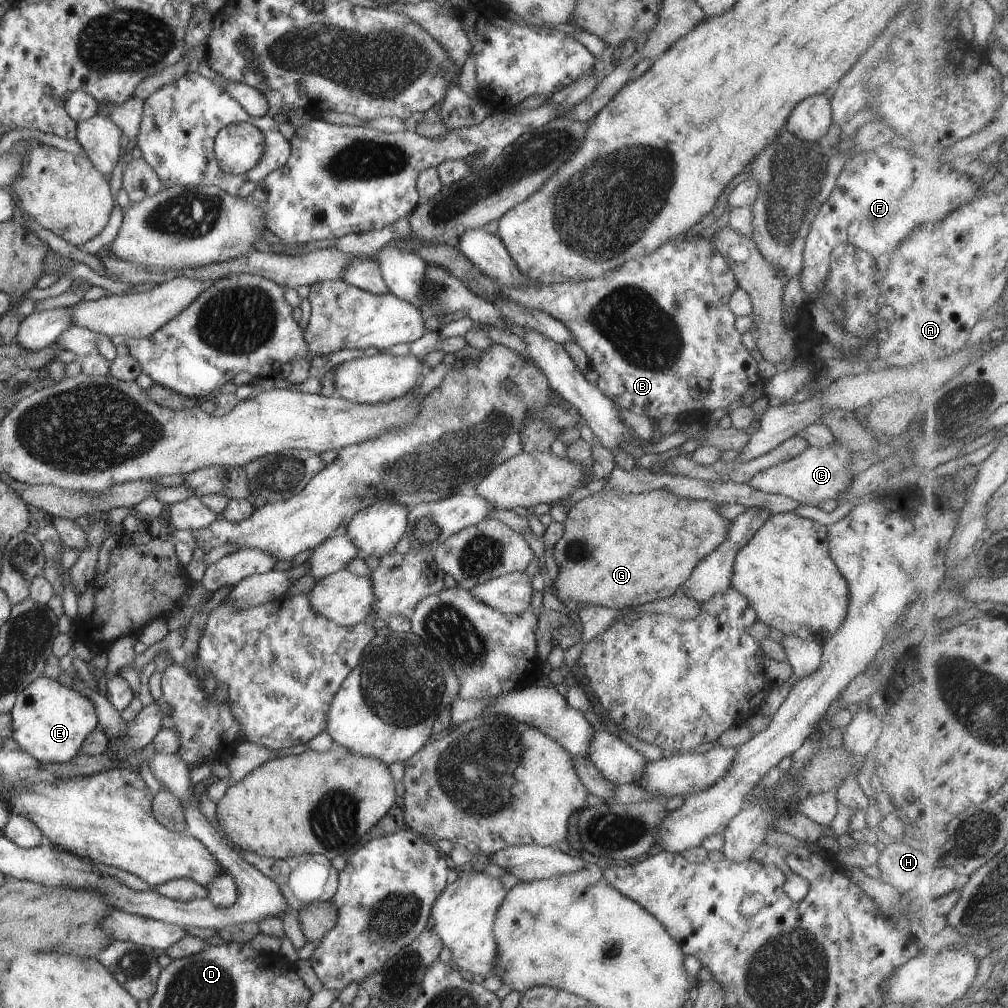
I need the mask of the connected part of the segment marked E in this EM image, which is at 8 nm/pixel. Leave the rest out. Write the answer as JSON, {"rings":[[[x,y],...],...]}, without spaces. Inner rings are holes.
{"rings":[[[38,677],[32,684],[25,686],[14,701],[11,714],[13,739],[24,753],[29,754],[37,763],[61,764],[78,755],[83,740],[98,726],[94,705],[83,694],[62,686],[57,680]]]}

